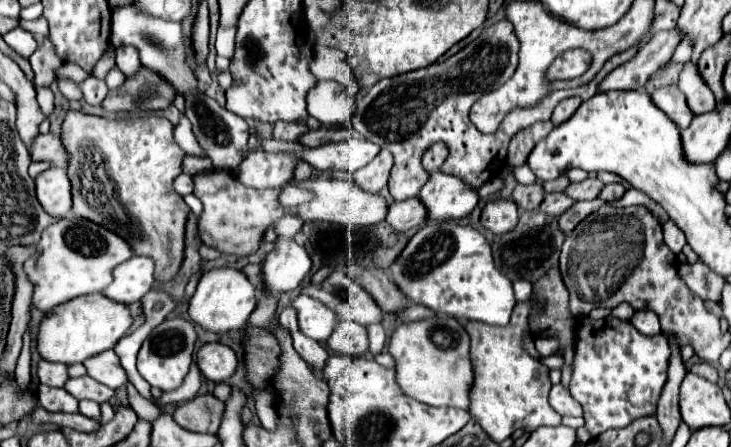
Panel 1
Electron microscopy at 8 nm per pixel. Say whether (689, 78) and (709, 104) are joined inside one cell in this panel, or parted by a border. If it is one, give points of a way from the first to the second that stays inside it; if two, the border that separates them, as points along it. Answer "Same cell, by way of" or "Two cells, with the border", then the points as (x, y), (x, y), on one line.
Same cell, by way of (701, 90)

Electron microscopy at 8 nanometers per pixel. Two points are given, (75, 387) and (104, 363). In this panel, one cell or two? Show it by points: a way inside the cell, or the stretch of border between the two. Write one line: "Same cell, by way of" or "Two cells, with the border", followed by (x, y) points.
Two cells, with the border (87, 375), (97, 380), (97, 382), (100, 382), (101, 384), (108, 386), (110, 389), (116, 389)

